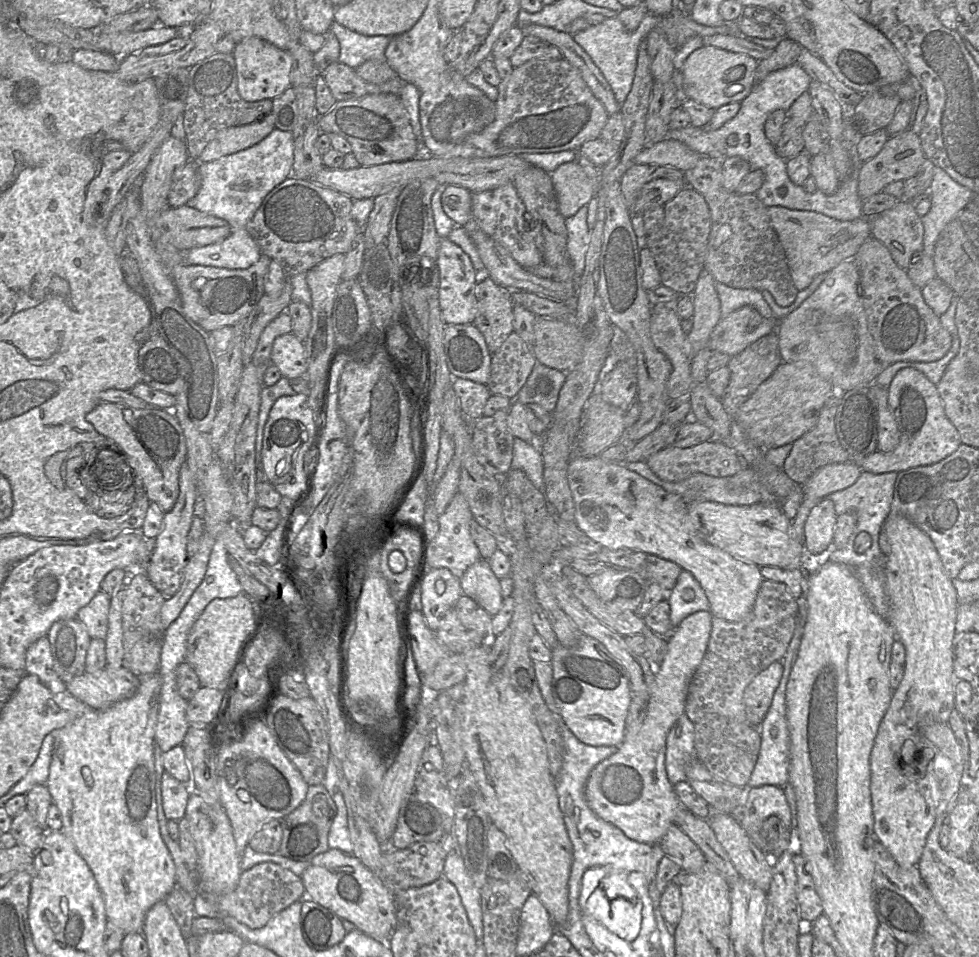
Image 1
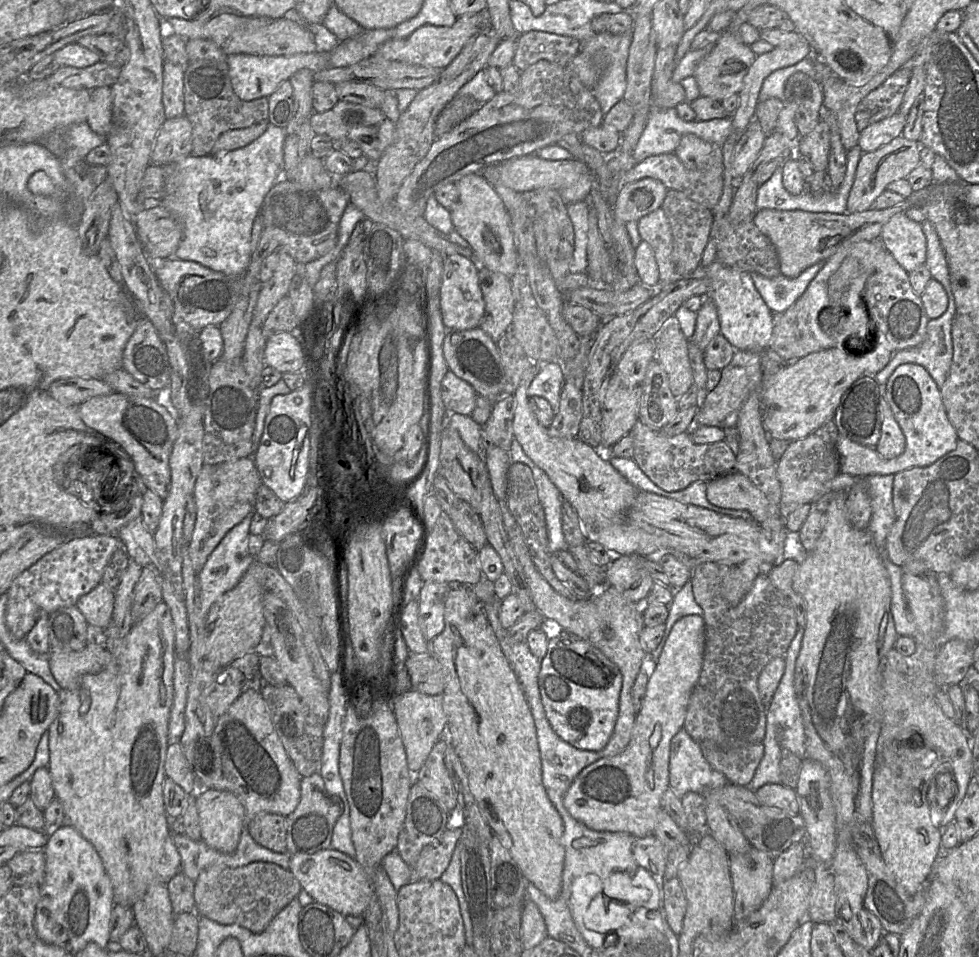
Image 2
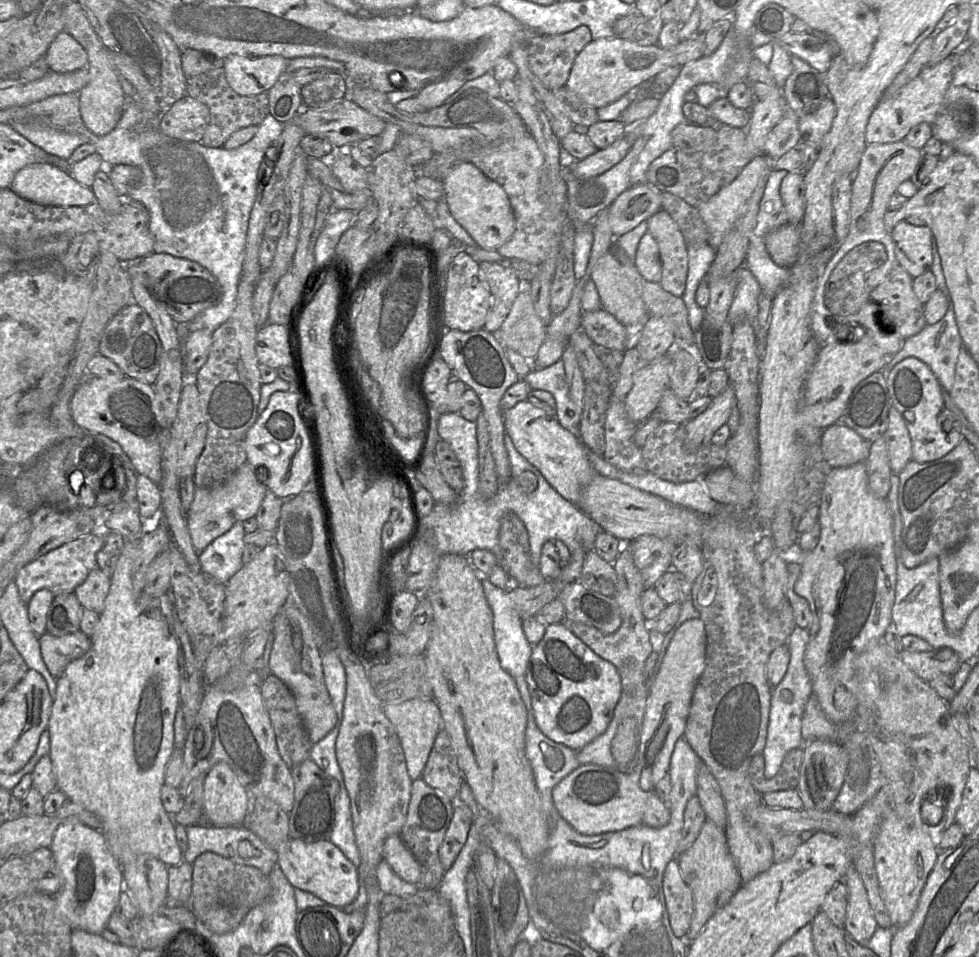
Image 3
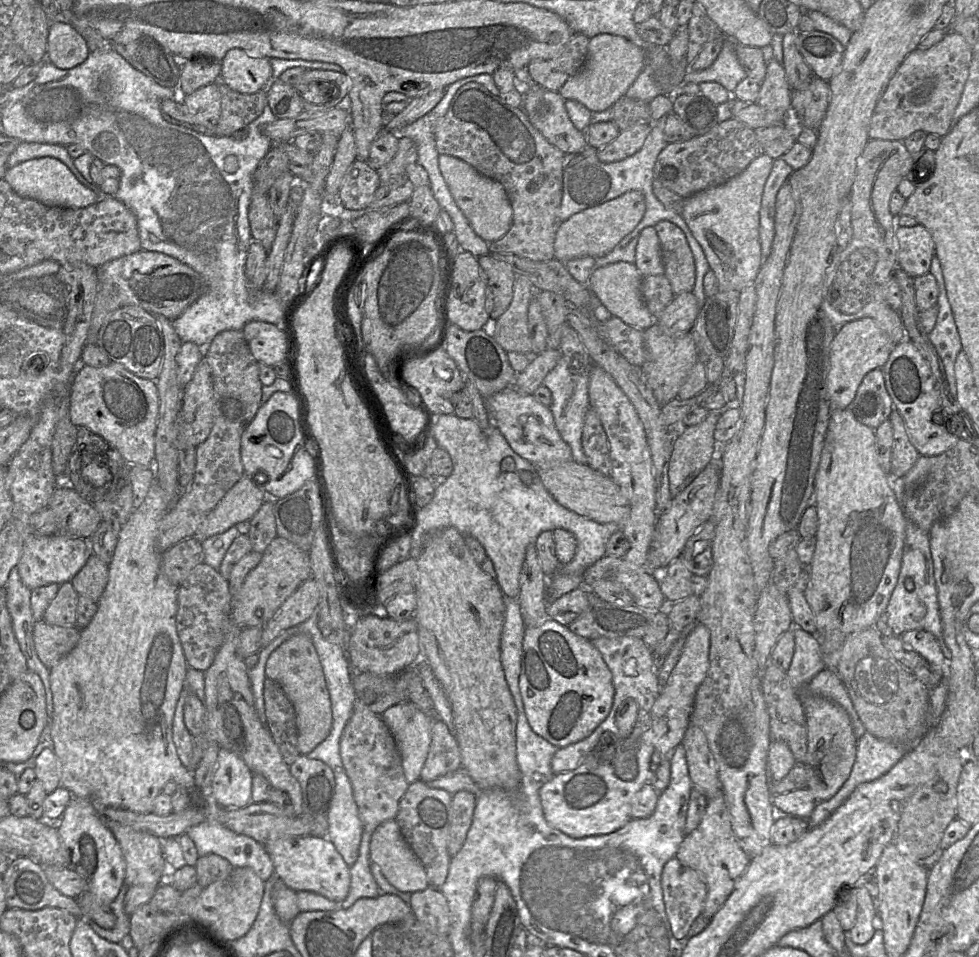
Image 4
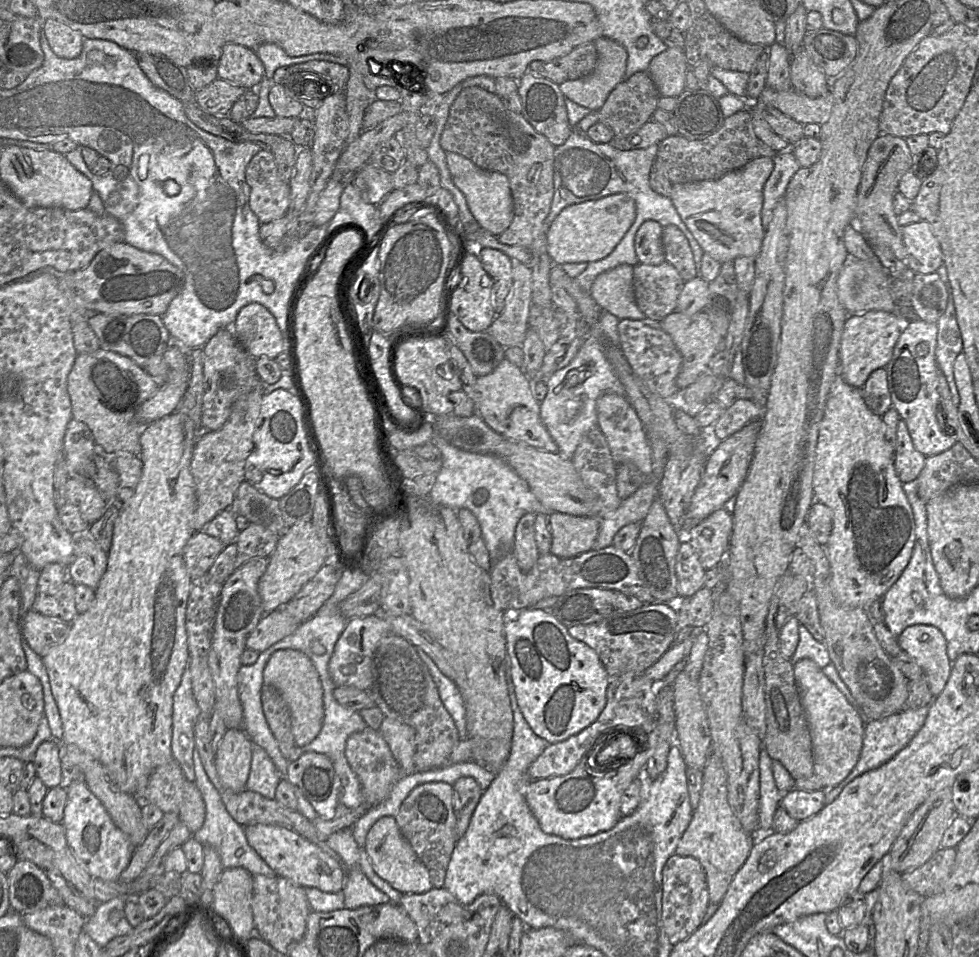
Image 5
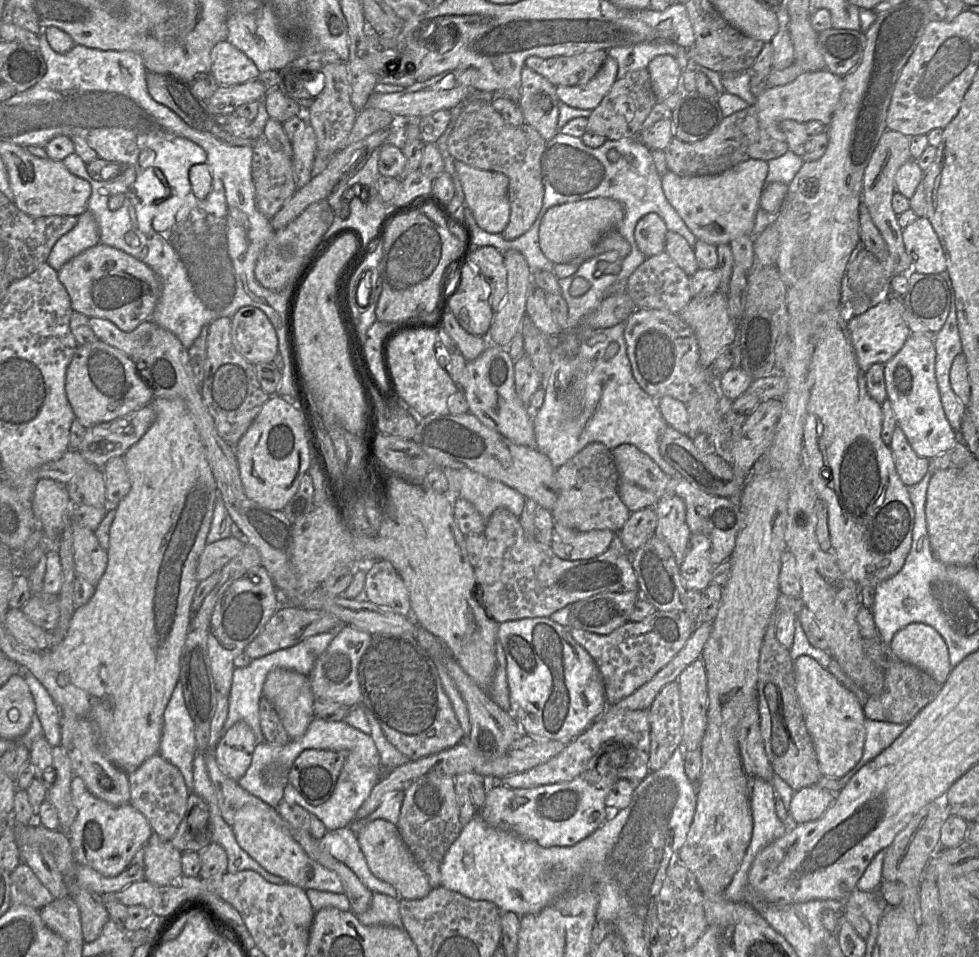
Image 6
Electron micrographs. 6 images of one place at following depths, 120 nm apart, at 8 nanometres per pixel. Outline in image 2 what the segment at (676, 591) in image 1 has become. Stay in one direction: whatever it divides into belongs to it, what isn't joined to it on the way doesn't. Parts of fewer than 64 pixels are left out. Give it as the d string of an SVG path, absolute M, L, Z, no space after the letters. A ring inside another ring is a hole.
M689 580L681 588L674 591L673 599L669 604L669 614L665 622L665 632L657 648L650 654L648 668L650 668L650 666L655 666L673 625L680 618L692 614L703 617L704 611L695 601L692 582Z

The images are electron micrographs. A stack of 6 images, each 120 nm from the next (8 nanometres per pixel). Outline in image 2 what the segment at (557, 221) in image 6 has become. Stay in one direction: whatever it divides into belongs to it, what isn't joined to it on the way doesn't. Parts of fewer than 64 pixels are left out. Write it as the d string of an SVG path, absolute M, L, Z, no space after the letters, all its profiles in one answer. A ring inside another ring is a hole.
M644 178L622 185L613 207L613 220L638 221L662 207L669 189L657 179Z

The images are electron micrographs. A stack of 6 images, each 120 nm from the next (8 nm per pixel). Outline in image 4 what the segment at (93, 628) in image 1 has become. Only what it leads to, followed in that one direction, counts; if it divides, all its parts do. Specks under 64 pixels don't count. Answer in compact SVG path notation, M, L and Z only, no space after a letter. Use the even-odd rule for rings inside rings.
M92 553L71 583L78 595L97 602L106 588L108 576L108 565Z

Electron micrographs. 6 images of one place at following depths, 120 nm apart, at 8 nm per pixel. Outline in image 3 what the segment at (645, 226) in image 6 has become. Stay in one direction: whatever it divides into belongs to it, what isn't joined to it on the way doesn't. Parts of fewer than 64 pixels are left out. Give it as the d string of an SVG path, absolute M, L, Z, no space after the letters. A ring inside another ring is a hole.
M648 231L639 241L633 264L645 280L660 283L662 265L659 247L656 240Z

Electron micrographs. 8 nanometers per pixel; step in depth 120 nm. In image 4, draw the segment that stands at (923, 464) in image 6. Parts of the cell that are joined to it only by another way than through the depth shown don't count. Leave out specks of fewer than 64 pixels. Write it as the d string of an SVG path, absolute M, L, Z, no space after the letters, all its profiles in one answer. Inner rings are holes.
M892 410L889 420L893 428L893 448L890 477L903 477L915 464L920 454L908 438L903 418Z

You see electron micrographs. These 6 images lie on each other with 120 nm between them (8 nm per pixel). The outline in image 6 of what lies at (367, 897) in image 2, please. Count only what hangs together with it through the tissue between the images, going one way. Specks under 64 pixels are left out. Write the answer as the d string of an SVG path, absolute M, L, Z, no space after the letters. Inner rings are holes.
M245 805L240 808L235 813L231 828L240 847L266 871L283 878L286 883L303 890L344 893L341 880L335 872L311 859L299 843L256 806Z

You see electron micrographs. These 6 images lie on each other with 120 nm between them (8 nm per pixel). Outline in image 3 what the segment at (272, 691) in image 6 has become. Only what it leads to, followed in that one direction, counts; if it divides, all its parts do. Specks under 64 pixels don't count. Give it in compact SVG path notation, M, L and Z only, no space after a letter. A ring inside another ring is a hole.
M290 602L283 605L272 620L272 633L274 642L269 658L270 674L275 675L283 681L295 697L298 712L308 733L312 744L324 738L336 725L337 715L327 691L321 662L322 653L317 648L312 630L299 610Z

